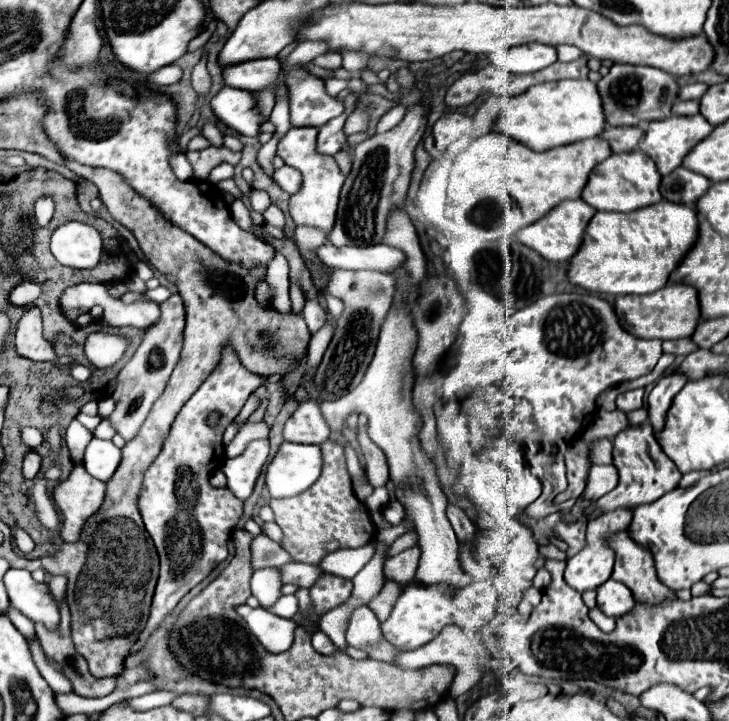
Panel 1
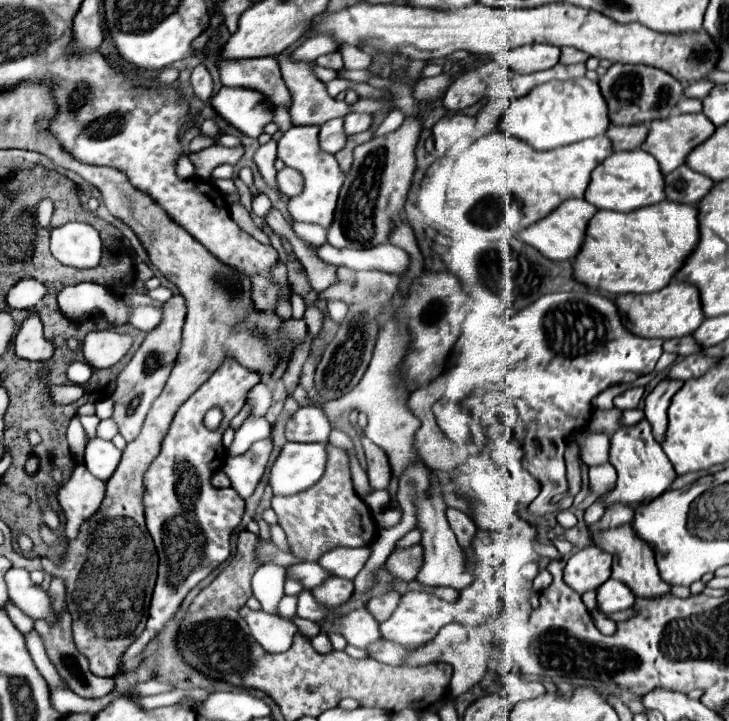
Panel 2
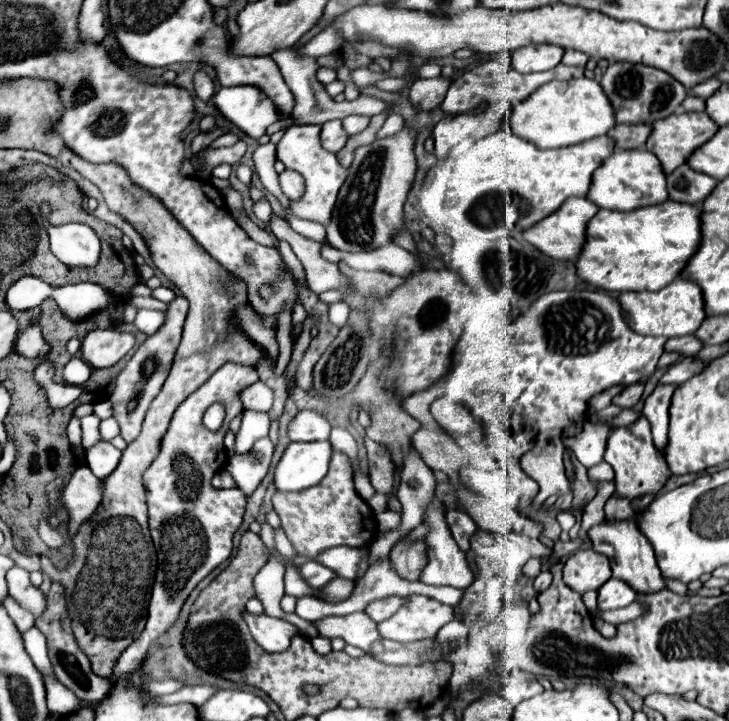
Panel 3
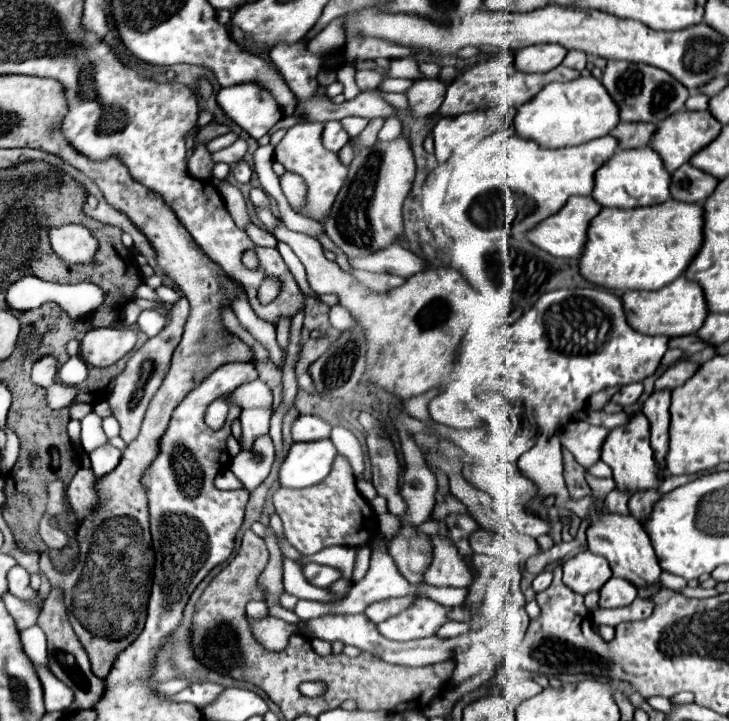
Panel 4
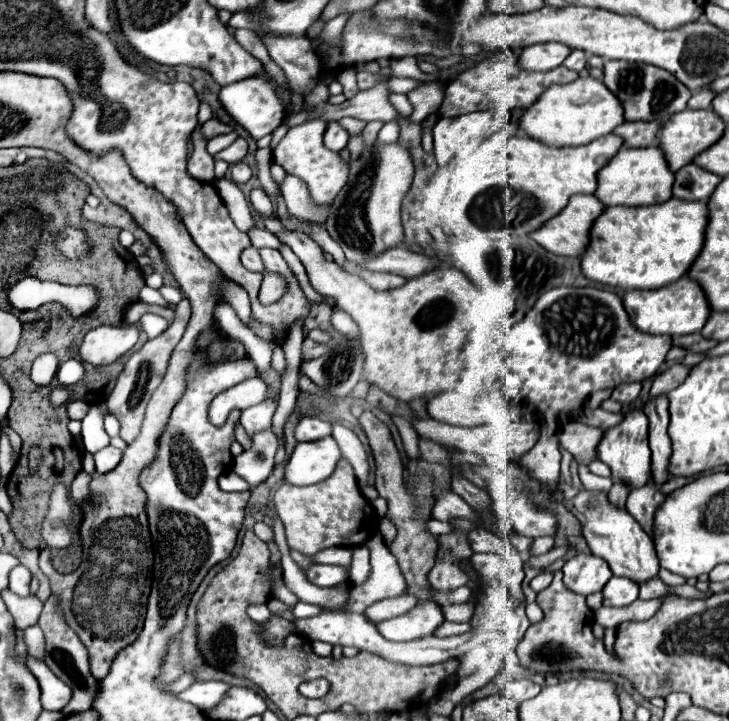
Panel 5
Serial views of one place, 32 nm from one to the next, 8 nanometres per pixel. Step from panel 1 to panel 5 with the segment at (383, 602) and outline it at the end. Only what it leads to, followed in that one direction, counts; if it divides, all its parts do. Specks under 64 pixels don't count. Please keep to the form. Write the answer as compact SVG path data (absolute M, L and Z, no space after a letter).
M398 596L398 598L386 598L386 600L380 600L376 604L372 604L366 614L368 618L378 624L386 618L394 618L394 616L400 616L402 612L408 612L412 608L412 604L416 604L416 598L412 596Z

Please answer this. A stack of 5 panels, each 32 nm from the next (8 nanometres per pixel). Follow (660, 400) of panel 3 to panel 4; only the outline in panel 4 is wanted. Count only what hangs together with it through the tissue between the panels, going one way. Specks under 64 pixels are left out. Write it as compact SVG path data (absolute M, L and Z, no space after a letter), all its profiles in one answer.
M664 388L664 392L654 392L644 402L644 416L650 420L650 432L652 432L652 448L656 452L656 460L664 464L666 452L668 452L668 422L670 422L670 388Z

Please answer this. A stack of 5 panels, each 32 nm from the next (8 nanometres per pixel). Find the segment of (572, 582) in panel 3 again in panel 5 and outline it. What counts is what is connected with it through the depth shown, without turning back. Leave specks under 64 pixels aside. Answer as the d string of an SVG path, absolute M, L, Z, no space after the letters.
M582 552L566 560L562 572L564 572L564 584L572 592L582 596L600 592L604 584L612 578L612 570L608 568L608 562L604 558Z

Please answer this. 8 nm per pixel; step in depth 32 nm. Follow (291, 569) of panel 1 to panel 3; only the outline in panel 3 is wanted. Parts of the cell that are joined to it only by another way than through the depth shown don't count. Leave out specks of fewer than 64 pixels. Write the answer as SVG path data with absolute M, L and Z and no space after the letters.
M310 560L310 562L302 564L302 566L298 566L298 574L306 580L306 584L308 584L310 588L322 588L326 582L330 582L332 578L336 578L336 574L334 574L332 570L328 570L328 568L324 568L324 566L316 564L314 560Z

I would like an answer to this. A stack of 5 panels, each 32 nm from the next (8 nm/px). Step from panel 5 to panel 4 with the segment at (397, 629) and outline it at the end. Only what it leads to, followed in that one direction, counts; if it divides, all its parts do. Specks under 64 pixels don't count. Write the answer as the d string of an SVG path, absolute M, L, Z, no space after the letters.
M416 596L412 606L380 622L378 632L388 640L398 640L398 642L434 636L438 628L448 622L448 612L450 610L446 606L424 596Z

